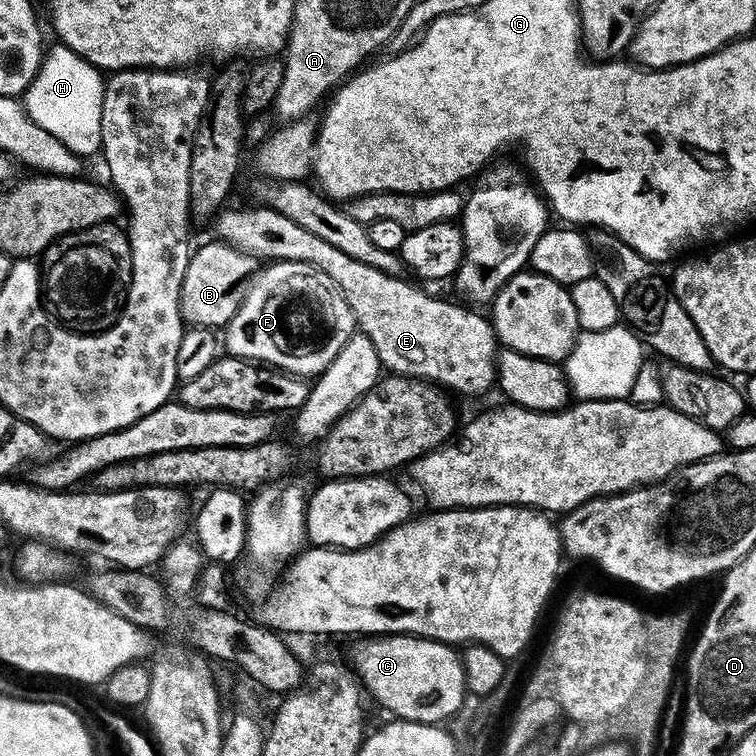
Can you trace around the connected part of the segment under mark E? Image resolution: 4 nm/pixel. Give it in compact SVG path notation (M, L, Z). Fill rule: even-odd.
M255 207L244 208L241 212L221 211L219 243L236 248L259 262L308 264L328 275L335 291L344 295L343 303L353 312L357 329L374 342L380 363L389 373L431 382L441 389L453 388L464 396L484 396L497 387L498 341L487 315L479 316L476 313L479 311L471 307L427 296L422 289L415 288L420 286L407 284L407 279L382 274L350 258L350 254L342 254L337 247L330 246L272 208Z

